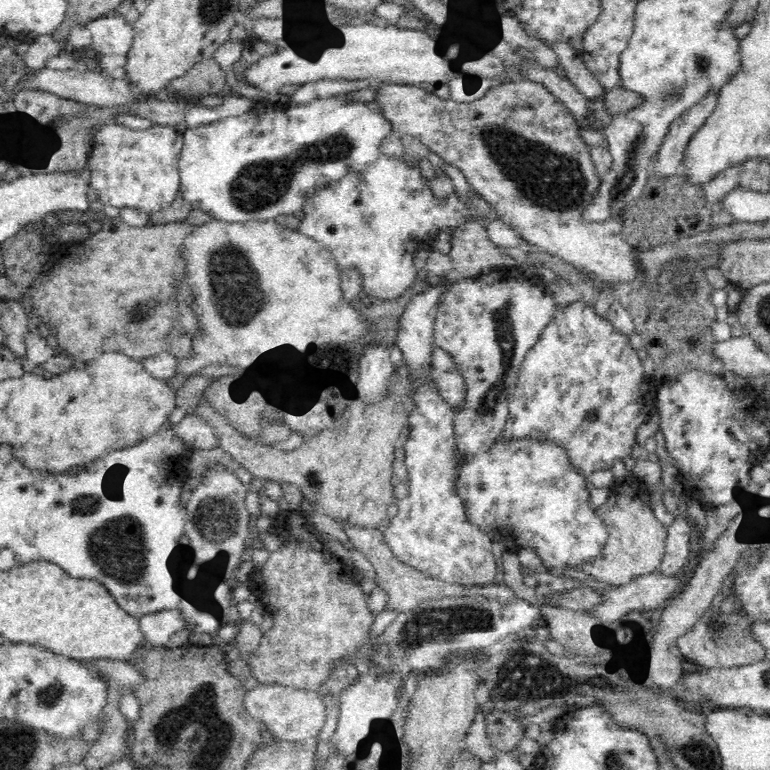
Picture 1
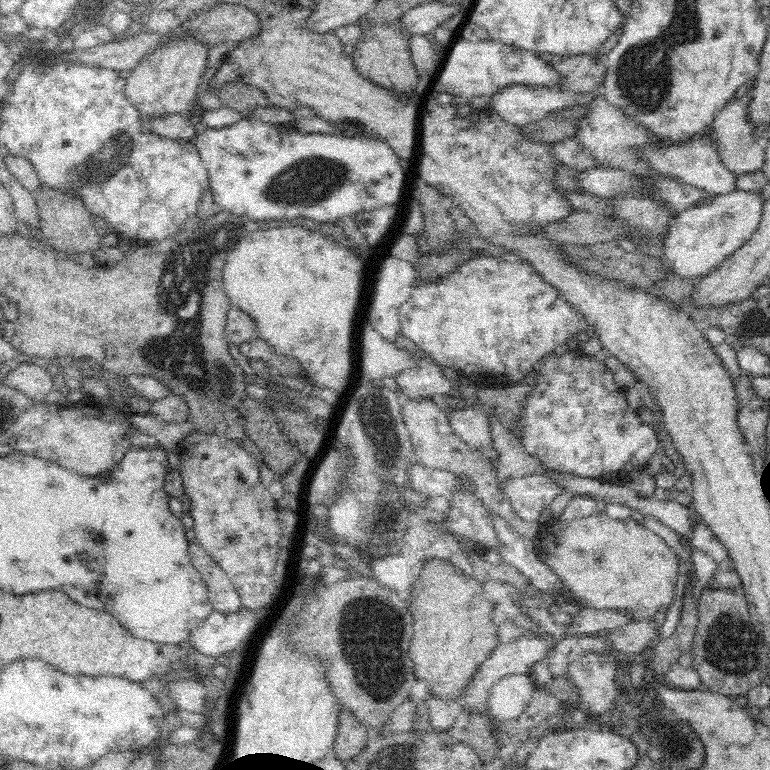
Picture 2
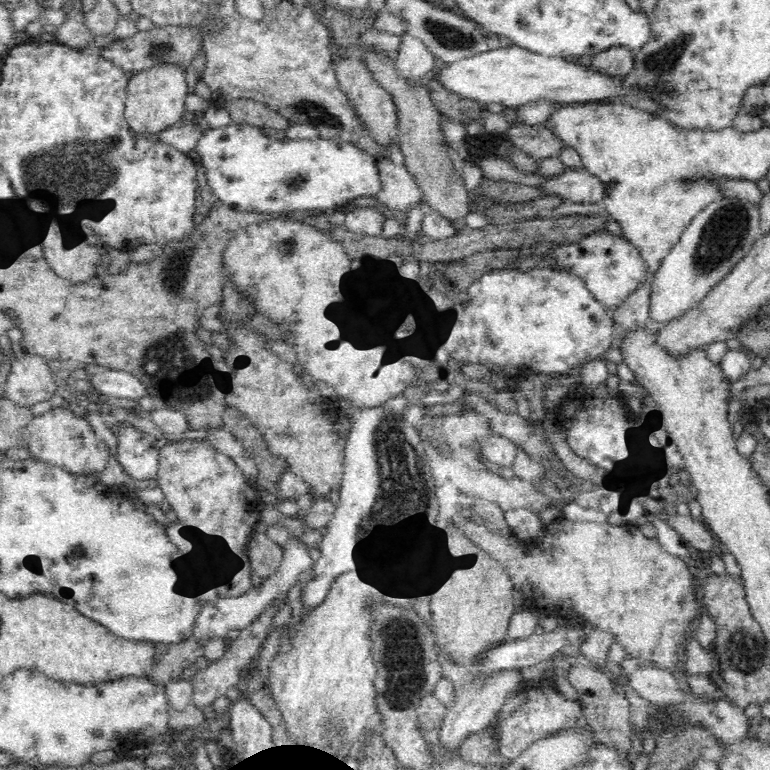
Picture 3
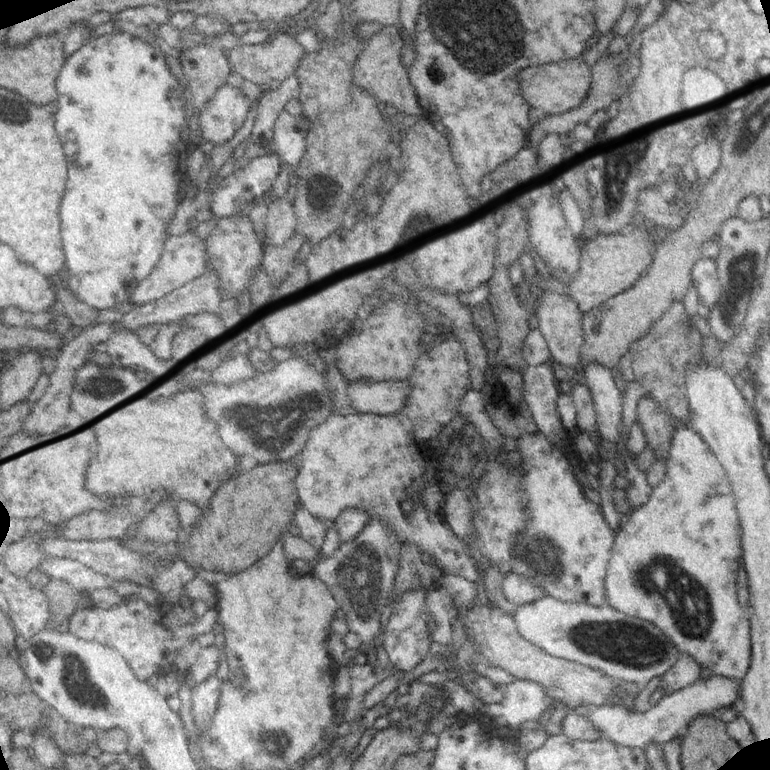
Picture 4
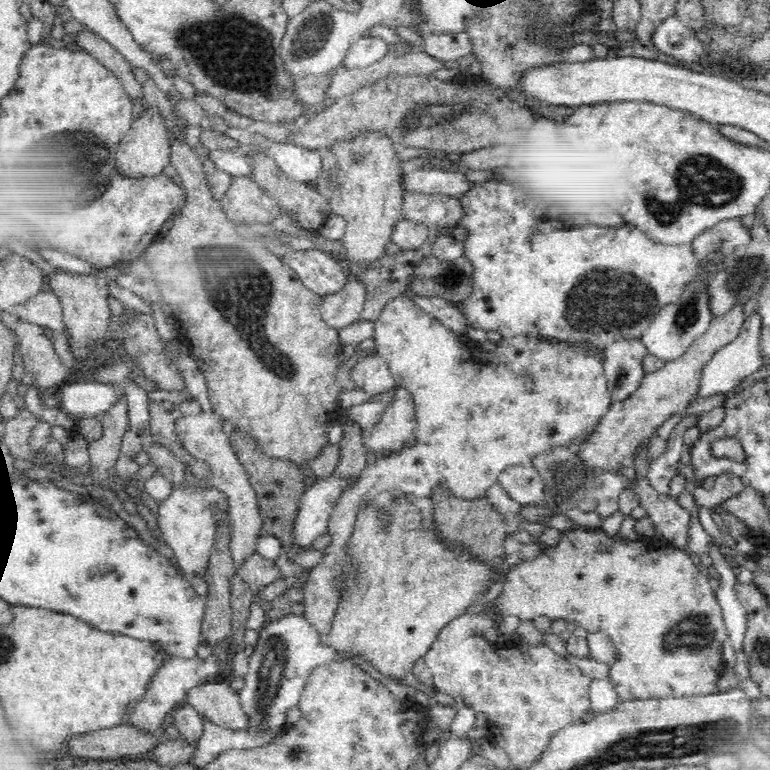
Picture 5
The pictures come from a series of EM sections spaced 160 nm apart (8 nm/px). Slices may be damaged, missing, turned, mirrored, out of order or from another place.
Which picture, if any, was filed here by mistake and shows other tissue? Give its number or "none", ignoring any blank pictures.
none

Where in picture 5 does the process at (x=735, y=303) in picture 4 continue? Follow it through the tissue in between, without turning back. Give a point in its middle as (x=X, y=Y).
(x=317, y=42)

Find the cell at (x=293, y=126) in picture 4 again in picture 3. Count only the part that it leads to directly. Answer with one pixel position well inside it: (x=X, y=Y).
(x=124, y=385)

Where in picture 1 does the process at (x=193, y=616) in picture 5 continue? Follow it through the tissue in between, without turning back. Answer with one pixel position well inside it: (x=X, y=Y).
(x=121, y=520)

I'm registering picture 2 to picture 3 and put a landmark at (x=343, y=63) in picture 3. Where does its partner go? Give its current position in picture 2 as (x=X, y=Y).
(x=358, y=68)

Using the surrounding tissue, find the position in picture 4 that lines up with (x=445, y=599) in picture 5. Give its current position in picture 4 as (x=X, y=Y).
(x=201, y=507)

